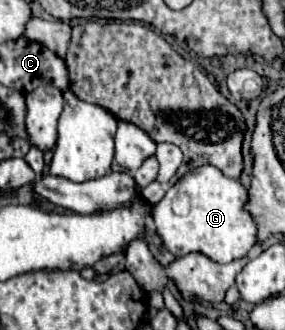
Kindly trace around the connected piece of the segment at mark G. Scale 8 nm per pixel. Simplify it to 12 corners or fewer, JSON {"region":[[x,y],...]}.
{"region":[[213,165],[151,207],[163,247],[217,263],[245,257],[247,189]]}

